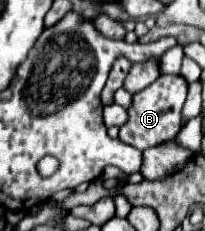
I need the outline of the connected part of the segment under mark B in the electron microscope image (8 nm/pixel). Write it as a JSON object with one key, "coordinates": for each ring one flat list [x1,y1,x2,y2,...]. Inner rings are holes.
{"coordinates":[[159,75,159,79,153,85,133,95,133,101,127,109,129,119,119,127,119,139,139,151,145,151,149,147,173,139,179,133,179,117,185,97,187,97,187,81,181,75]]}

